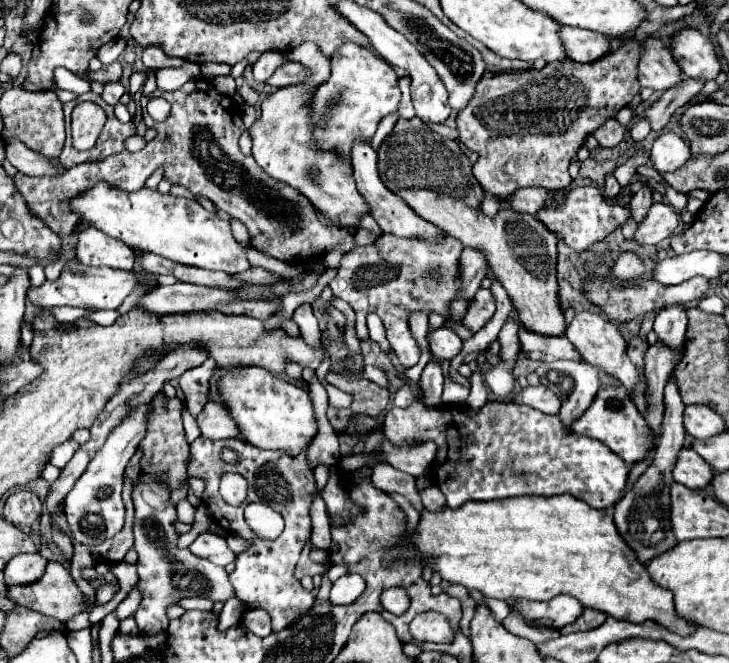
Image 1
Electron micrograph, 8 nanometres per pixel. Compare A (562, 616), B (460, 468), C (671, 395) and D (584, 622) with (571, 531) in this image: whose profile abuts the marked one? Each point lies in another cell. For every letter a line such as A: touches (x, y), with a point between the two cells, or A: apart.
A: touches (553, 598)
B: touches (533, 494)
C: touches (625, 540)
D: touches (597, 610)

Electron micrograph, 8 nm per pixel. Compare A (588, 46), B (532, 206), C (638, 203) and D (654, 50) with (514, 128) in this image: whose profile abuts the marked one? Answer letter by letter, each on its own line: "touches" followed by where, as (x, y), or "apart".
A: touches (593, 62)
B: touches (528, 187)
C: apart
D: touches (639, 62)

